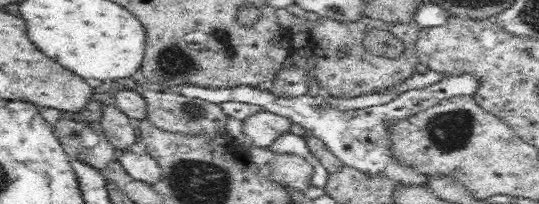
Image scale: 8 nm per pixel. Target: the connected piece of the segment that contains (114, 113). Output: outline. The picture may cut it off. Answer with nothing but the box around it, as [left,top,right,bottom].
[99,103,138,149]

